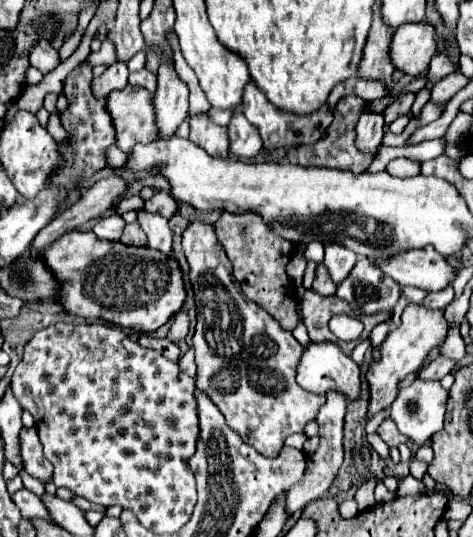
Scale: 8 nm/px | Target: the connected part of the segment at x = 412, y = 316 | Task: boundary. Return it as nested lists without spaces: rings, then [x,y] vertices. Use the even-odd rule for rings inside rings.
[[[421,305],[405,307],[399,329],[387,335],[387,339],[381,343],[381,359],[371,361],[367,371],[367,381],[371,389],[371,401],[369,401],[369,413],[367,413],[369,417],[379,413],[381,409],[387,409],[393,403],[397,395],[397,383],[403,381],[409,373],[415,373],[435,347],[441,347],[441,343],[447,337],[447,331],[449,331],[449,325],[443,311],[433,311]]]

